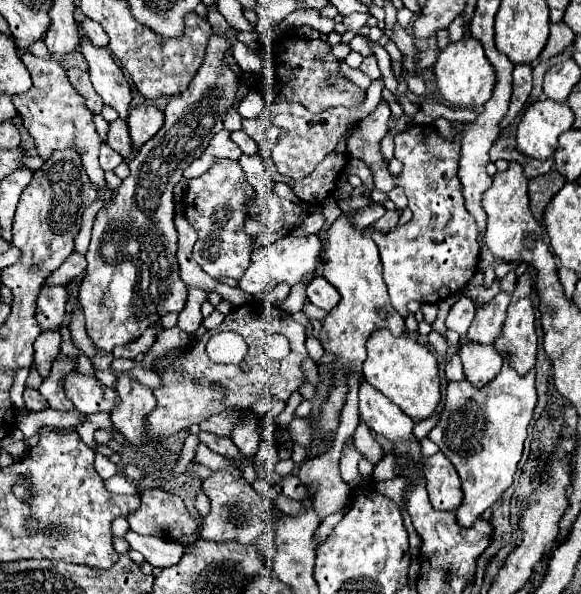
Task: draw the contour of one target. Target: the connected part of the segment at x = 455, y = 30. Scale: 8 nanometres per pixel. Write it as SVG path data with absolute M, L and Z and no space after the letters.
M456 17L448 27L450 42L456 42L464 36L464 18Z

